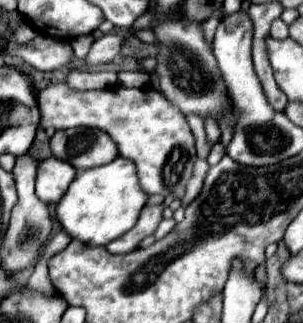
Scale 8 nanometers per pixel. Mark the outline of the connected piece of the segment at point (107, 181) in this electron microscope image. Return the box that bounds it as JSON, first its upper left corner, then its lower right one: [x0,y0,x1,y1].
[56,157,148,247]

